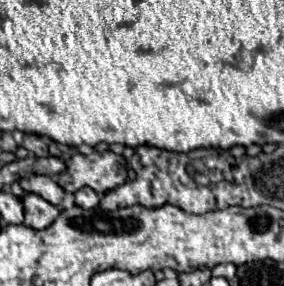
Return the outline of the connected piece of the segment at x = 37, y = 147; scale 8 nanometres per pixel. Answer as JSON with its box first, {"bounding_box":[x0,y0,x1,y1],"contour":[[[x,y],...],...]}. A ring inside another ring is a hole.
{"bounding_box":[22,135,48,157],"contour":[[[24,135],[22,147],[28,149],[30,153],[34,153],[36,157],[46,157],[48,155],[48,141],[38,137],[38,135]]]}

